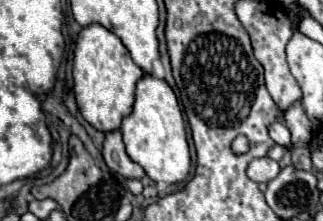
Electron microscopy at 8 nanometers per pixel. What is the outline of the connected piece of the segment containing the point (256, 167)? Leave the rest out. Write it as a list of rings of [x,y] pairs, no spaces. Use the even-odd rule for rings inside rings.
[[[260,157],[260,159],[252,159],[248,165],[248,177],[256,183],[268,183],[272,181],[276,175],[280,173],[280,167],[274,159],[270,157]]]

